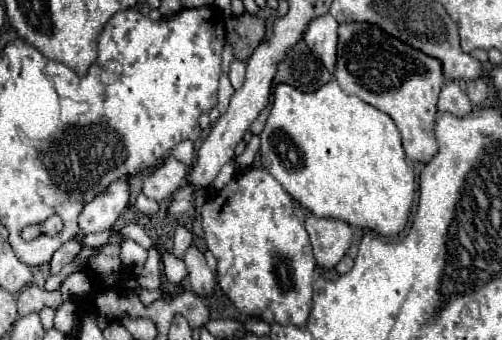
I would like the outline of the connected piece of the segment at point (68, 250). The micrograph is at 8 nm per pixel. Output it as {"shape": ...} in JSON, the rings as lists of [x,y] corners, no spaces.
{"shape":[[[77,236],[77,238],[65,242],[65,244],[53,254],[53,258],[51,258],[51,262],[49,262],[49,272],[51,272],[51,274],[61,272],[61,268],[63,268],[65,264],[69,264],[69,262],[79,254],[79,250],[81,250],[79,240],[81,240],[81,236]]]}

